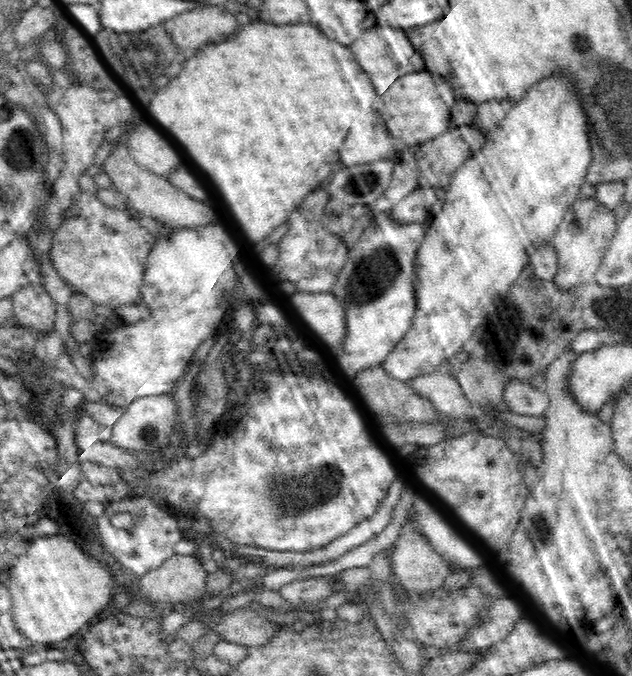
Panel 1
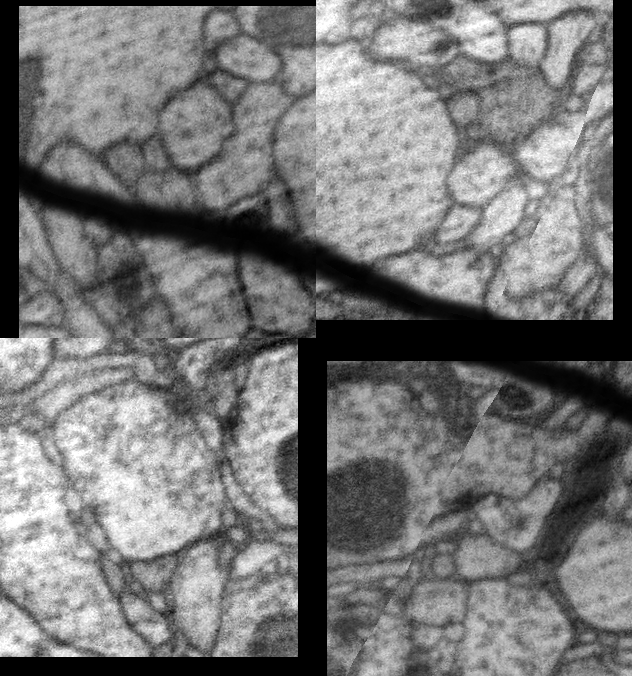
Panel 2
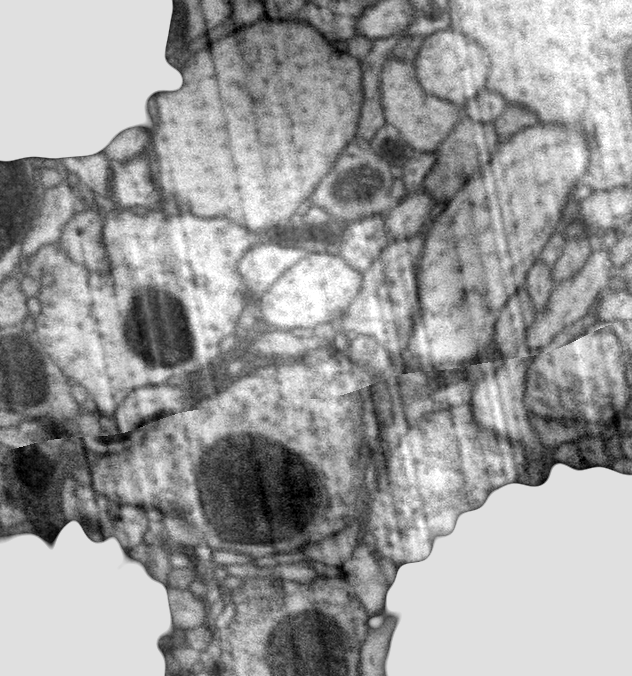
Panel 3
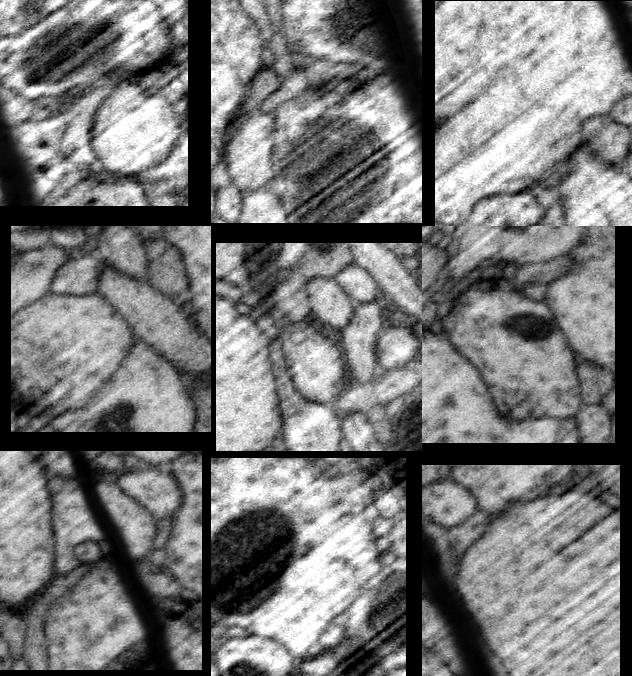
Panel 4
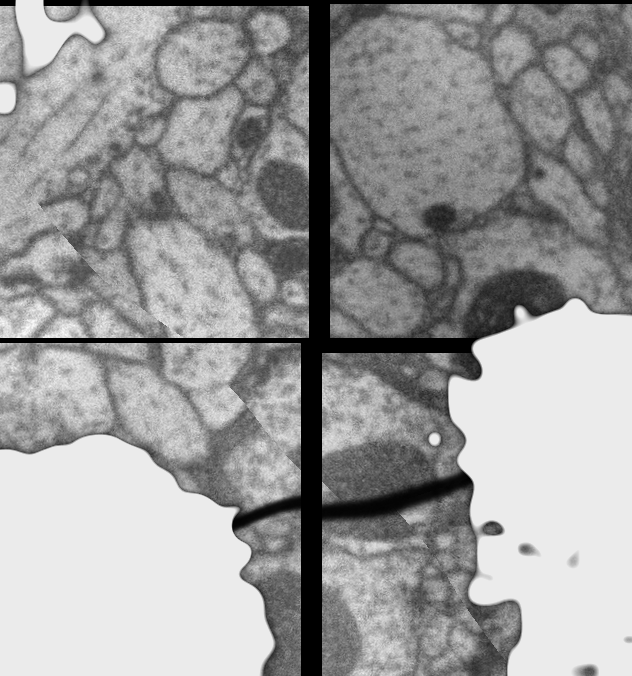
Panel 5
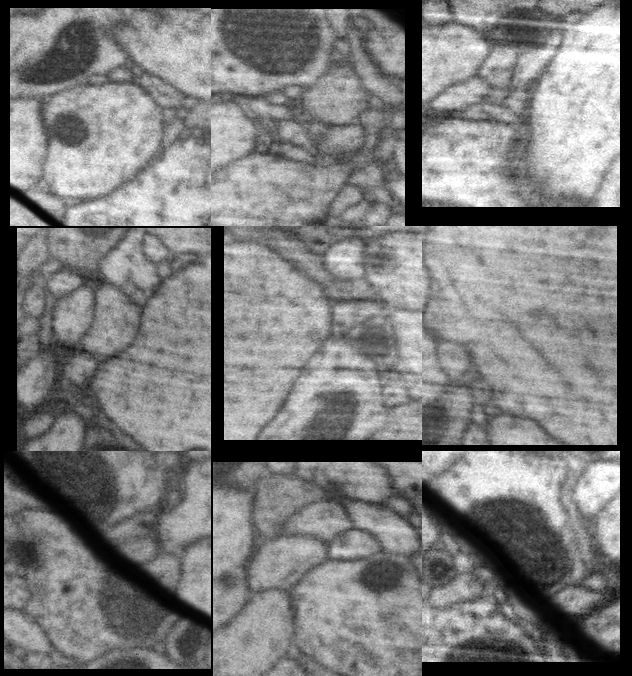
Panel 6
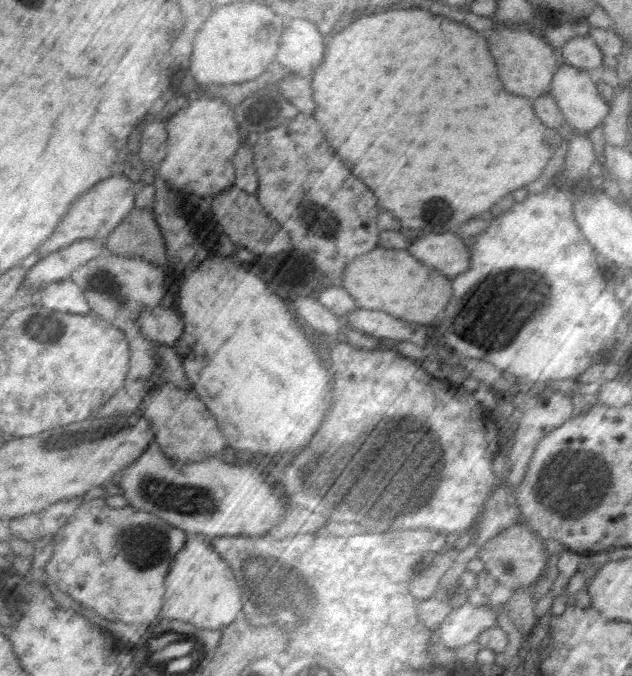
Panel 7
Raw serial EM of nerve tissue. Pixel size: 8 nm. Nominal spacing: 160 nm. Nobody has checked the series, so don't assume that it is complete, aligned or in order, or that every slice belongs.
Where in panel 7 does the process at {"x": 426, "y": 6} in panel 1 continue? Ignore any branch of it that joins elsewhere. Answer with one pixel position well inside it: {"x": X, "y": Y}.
{"x": 302, "y": 46}

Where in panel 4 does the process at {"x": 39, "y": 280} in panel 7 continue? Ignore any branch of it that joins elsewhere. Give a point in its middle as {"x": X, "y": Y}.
{"x": 29, "y": 281}

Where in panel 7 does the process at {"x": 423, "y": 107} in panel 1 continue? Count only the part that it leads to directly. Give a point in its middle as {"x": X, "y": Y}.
{"x": 239, "y": 41}

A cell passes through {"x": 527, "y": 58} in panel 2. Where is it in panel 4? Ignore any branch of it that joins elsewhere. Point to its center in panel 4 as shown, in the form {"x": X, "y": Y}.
{"x": 359, "y": 284}

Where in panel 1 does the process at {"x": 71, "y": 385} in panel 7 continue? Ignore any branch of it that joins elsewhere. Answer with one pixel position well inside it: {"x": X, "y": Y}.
{"x": 594, "y": 377}

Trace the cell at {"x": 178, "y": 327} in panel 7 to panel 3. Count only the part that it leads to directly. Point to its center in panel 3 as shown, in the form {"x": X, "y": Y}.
{"x": 575, "y": 253}

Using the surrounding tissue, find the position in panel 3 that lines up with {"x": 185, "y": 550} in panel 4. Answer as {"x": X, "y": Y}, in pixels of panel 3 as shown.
{"x": 218, "y": 316}

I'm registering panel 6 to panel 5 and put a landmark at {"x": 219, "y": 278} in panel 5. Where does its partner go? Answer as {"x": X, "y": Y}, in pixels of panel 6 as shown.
{"x": 589, "y": 37}

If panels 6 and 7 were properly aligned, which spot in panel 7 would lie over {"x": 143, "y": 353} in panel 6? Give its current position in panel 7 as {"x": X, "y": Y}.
{"x": 493, "y": 112}

